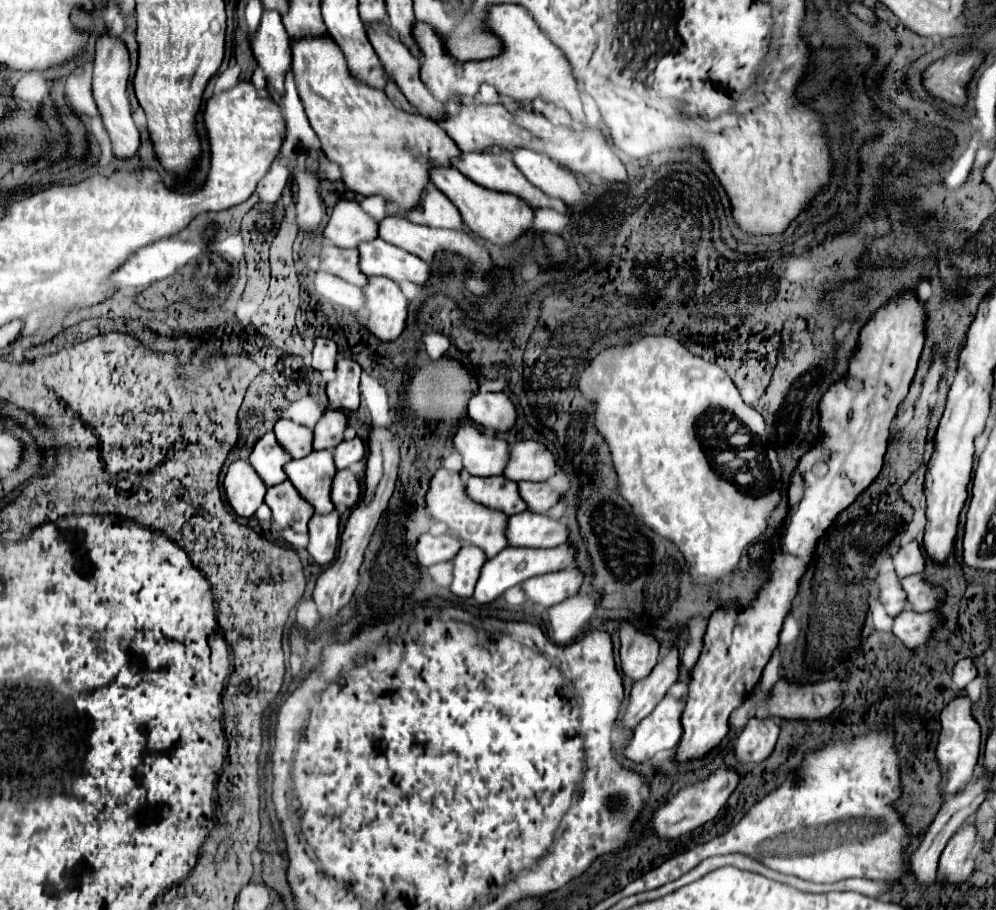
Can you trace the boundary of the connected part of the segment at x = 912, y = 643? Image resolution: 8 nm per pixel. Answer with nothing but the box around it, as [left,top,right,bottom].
[892,610,936,648]

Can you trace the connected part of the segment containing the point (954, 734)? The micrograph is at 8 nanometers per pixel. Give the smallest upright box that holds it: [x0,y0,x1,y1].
[936,696,980,800]

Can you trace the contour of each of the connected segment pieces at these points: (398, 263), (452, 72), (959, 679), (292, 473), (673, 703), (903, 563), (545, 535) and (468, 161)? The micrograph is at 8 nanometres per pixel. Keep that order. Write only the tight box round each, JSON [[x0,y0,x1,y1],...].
[[356,238,430,284],[412,4,604,132],[952,660,976,690],[284,450,336,514],[622,698,684,764],[892,542,926,578],[506,512,568,548],[456,150,568,214]]

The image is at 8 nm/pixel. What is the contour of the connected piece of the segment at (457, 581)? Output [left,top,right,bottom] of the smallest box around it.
[450,544,486,598]

